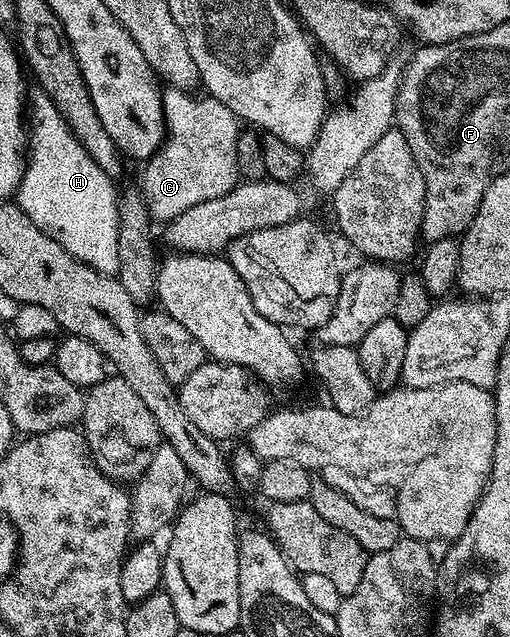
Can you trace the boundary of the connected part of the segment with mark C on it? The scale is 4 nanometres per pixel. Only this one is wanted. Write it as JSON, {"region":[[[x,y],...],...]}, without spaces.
{"region":[[[173,89],[162,97],[167,136],[164,145],[143,163],[142,193],[148,213],[157,223],[167,224],[194,204],[218,200],[238,185],[237,136],[242,128],[236,114],[217,98],[194,98],[191,93]]]}

